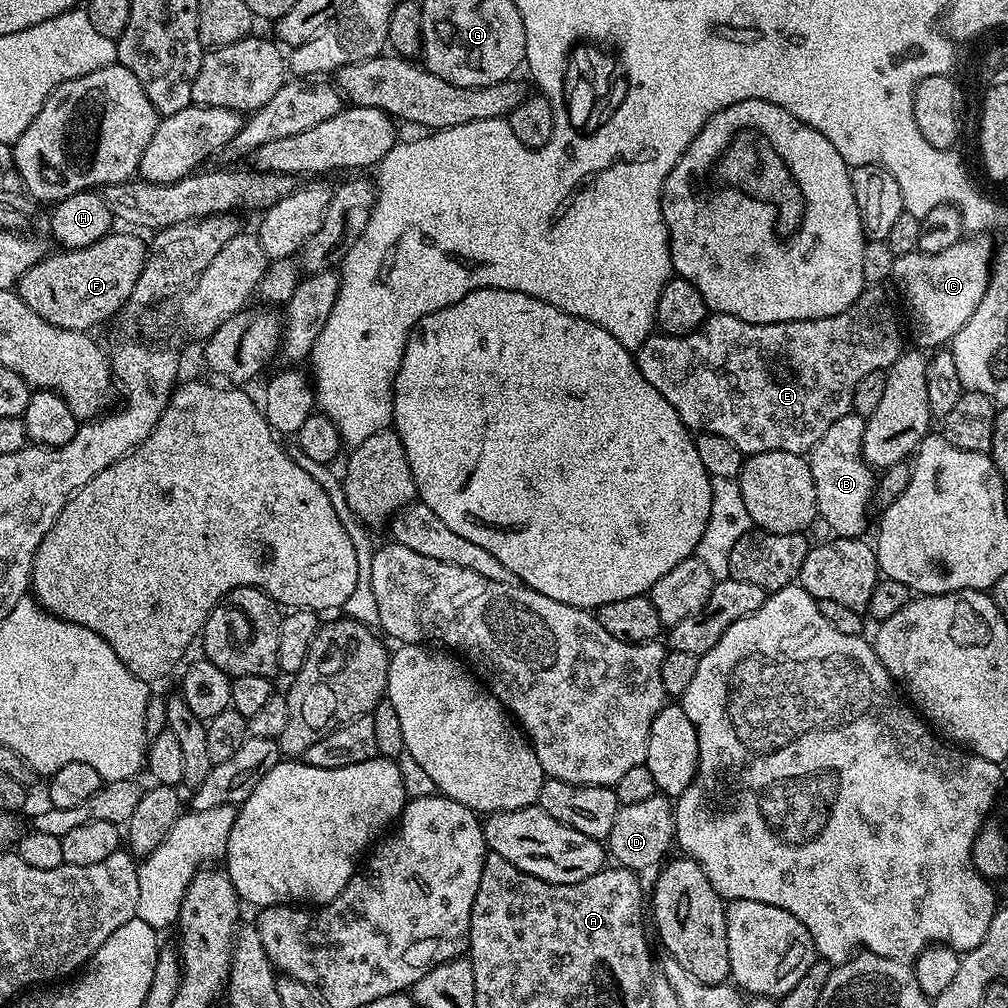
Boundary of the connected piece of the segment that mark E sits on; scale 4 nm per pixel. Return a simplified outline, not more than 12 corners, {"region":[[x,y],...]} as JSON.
{"region":[[880,286],[817,320],[648,336],[693,433],[807,454],[905,351]]}

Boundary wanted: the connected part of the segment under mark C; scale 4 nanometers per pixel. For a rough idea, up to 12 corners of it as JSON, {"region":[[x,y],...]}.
{"region":[[972,234],[896,258],[917,349],[951,345],[986,294],[994,244]]}

